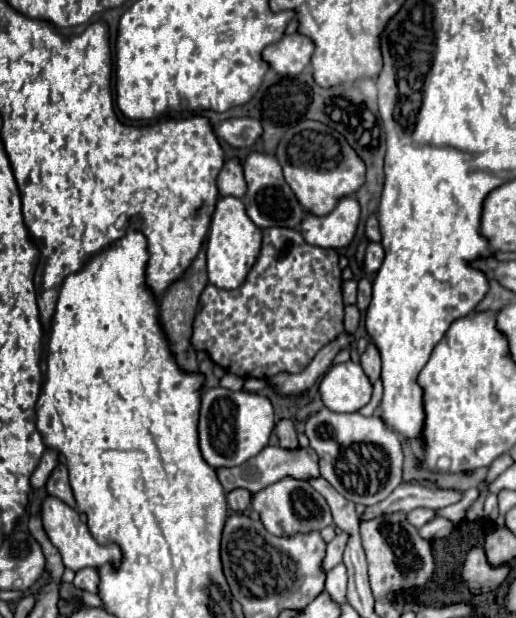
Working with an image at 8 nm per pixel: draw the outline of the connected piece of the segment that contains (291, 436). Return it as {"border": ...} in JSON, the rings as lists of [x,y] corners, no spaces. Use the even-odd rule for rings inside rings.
{"border":[[[286,418],[278,420],[276,426],[274,426],[274,432],[276,432],[282,448],[296,448],[298,446],[296,430],[294,430],[294,422],[292,420],[286,420]]]}

